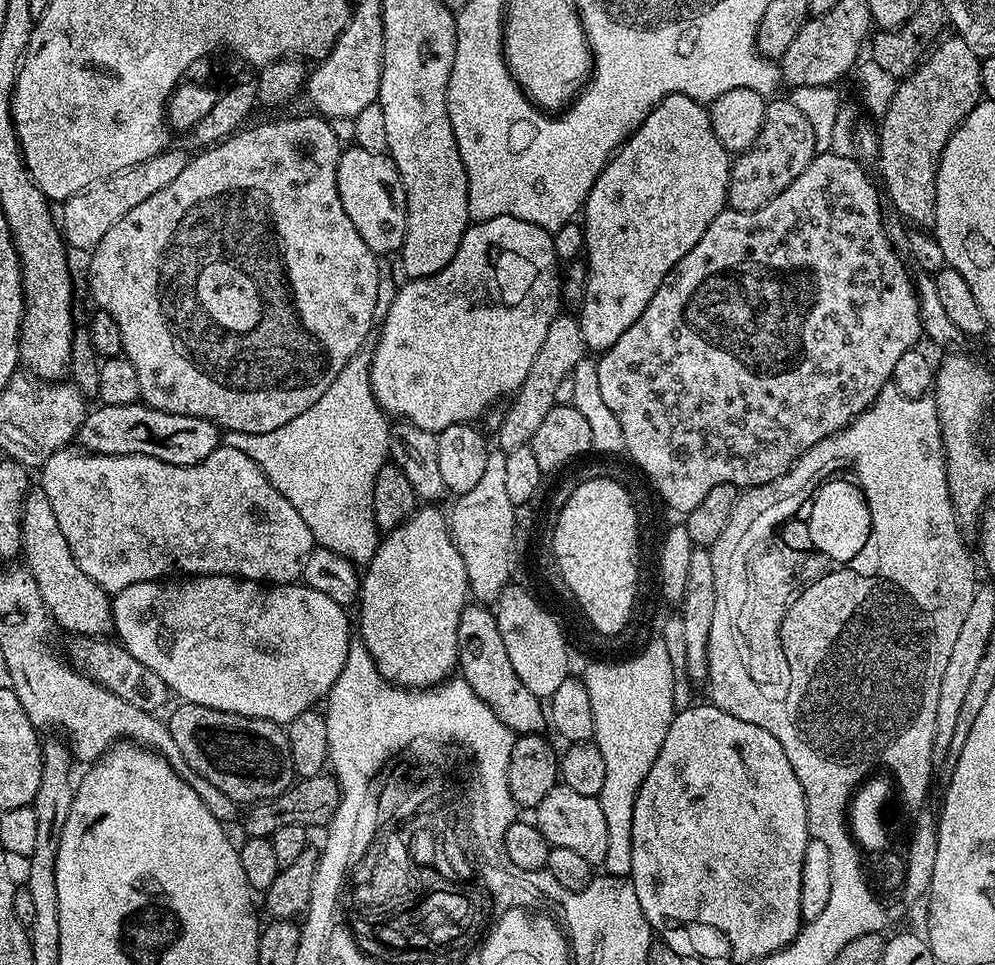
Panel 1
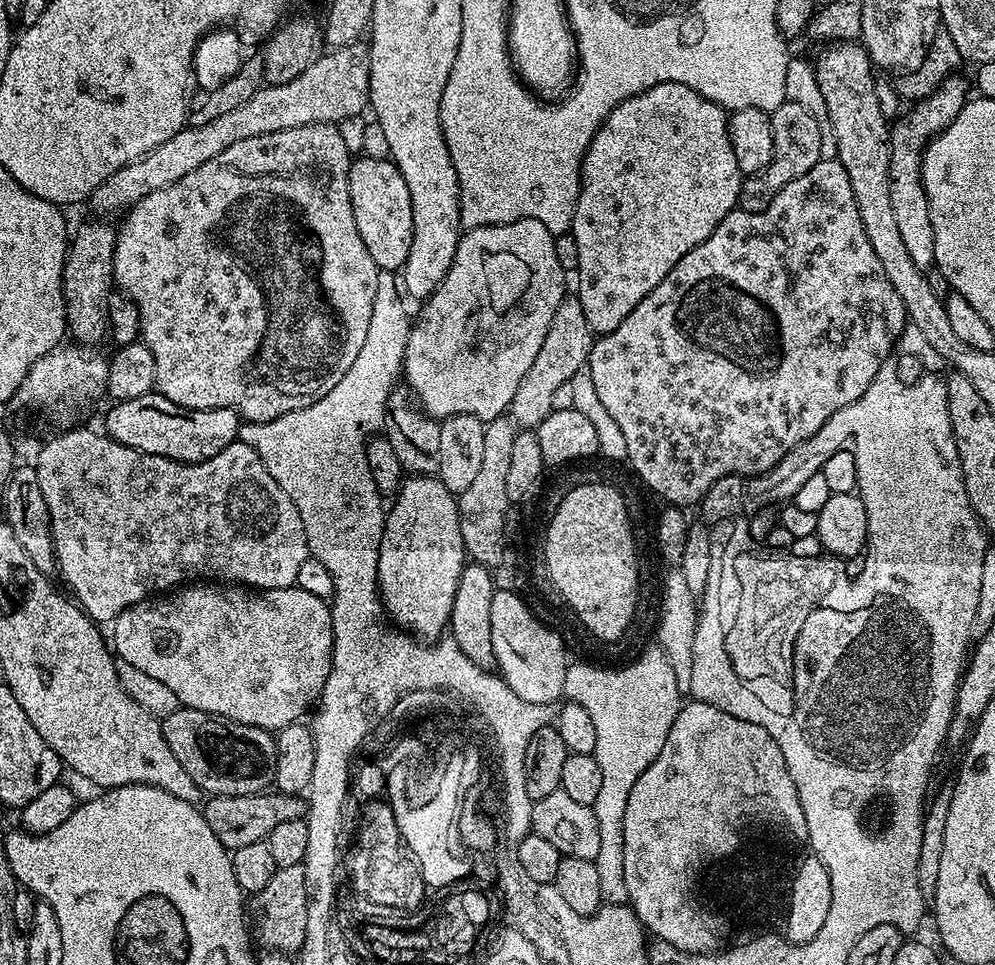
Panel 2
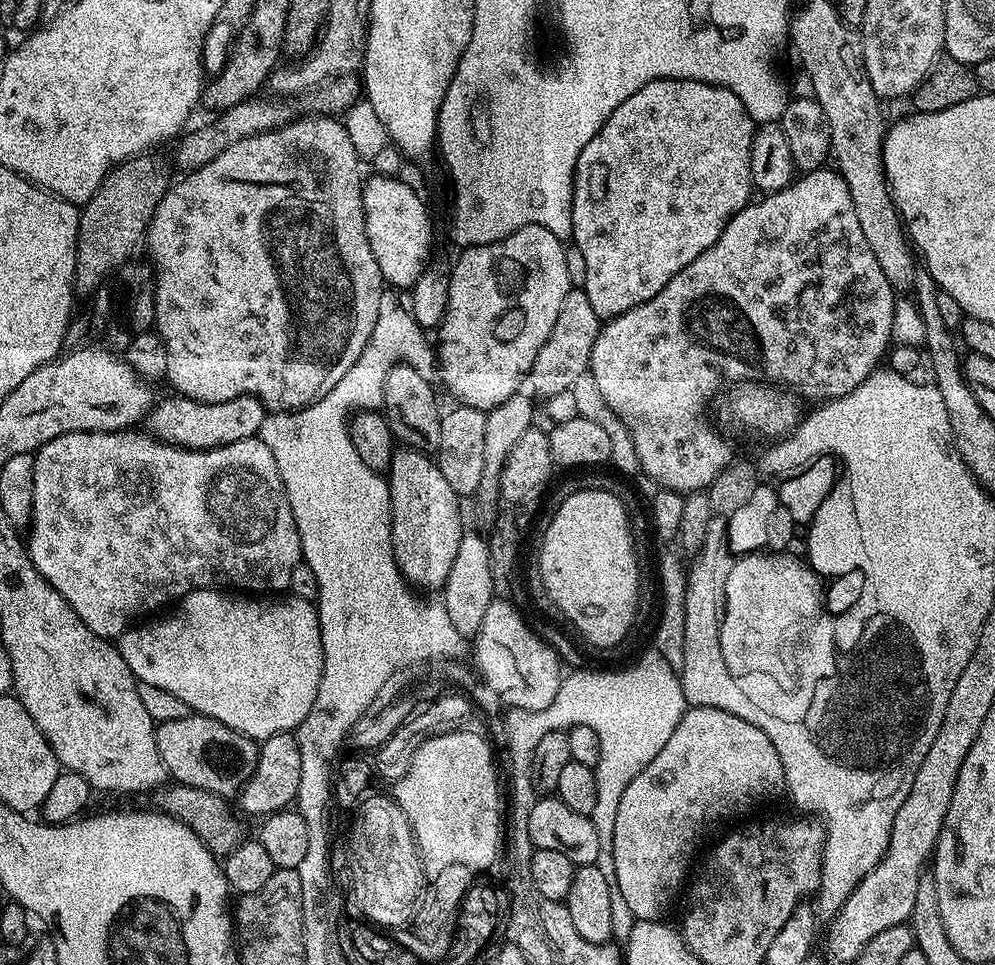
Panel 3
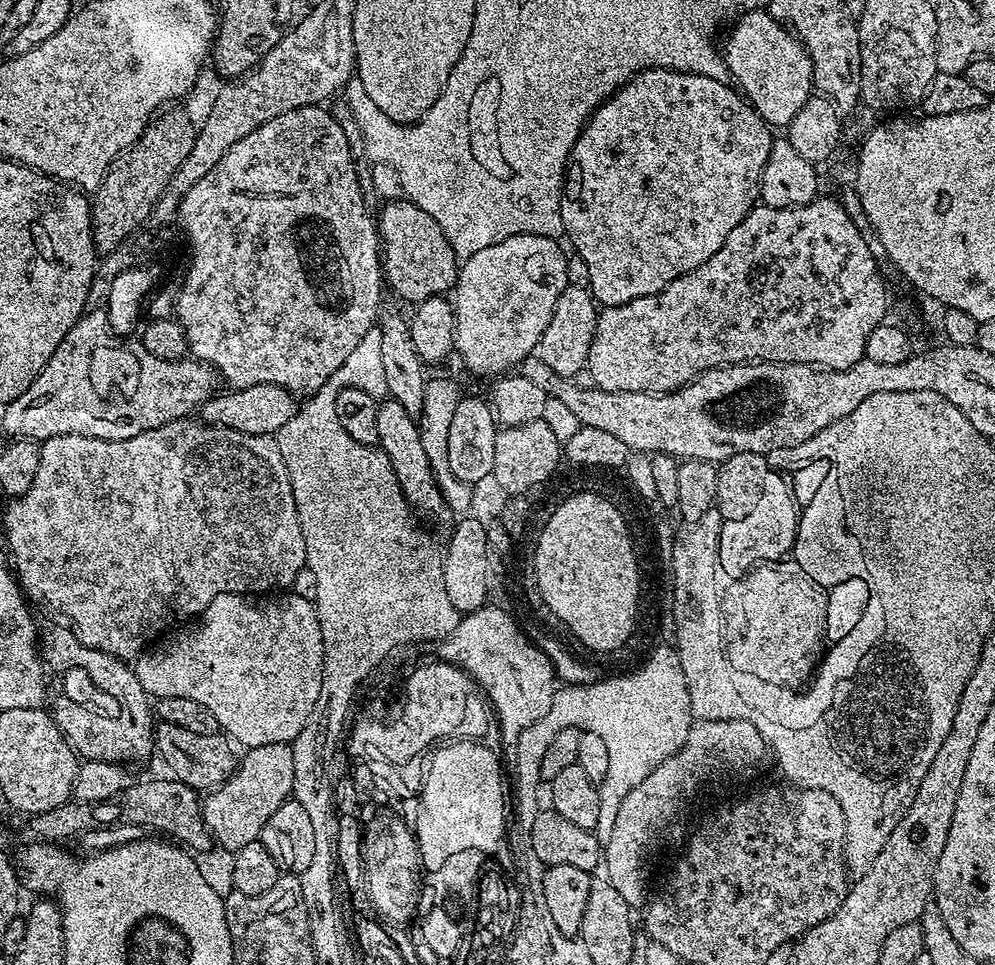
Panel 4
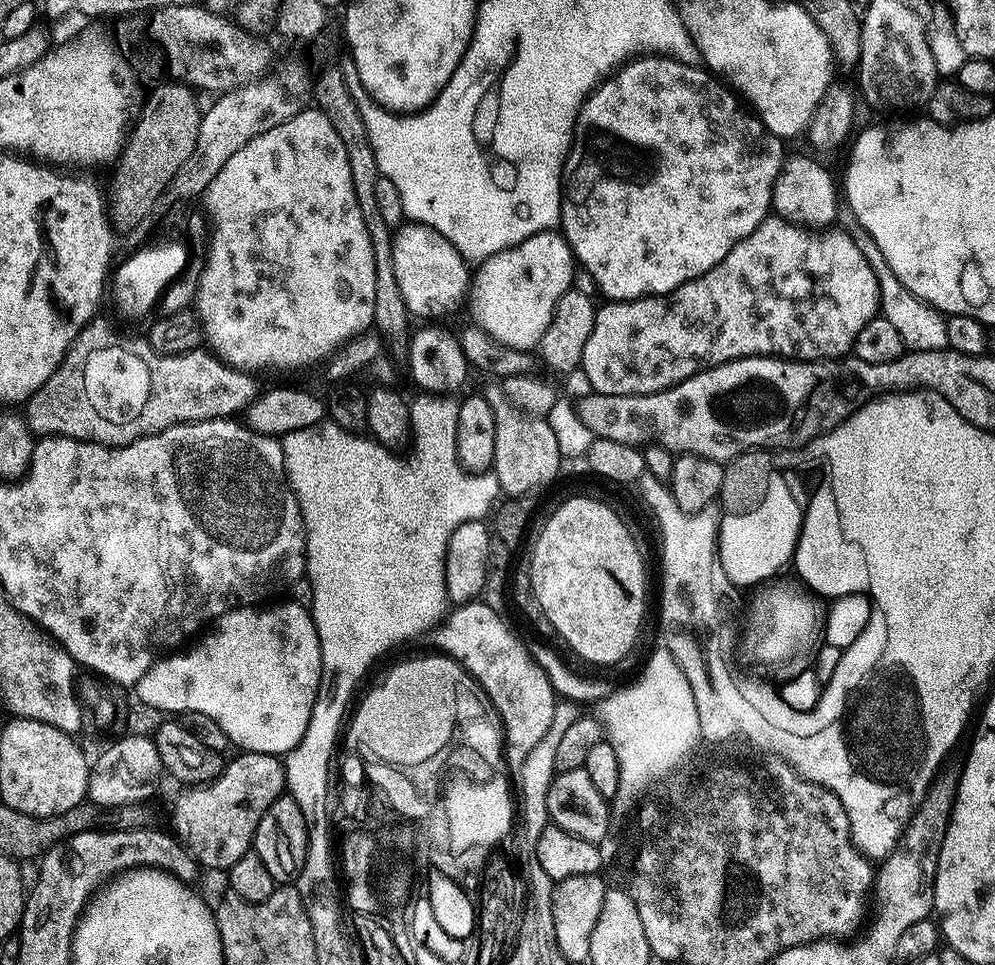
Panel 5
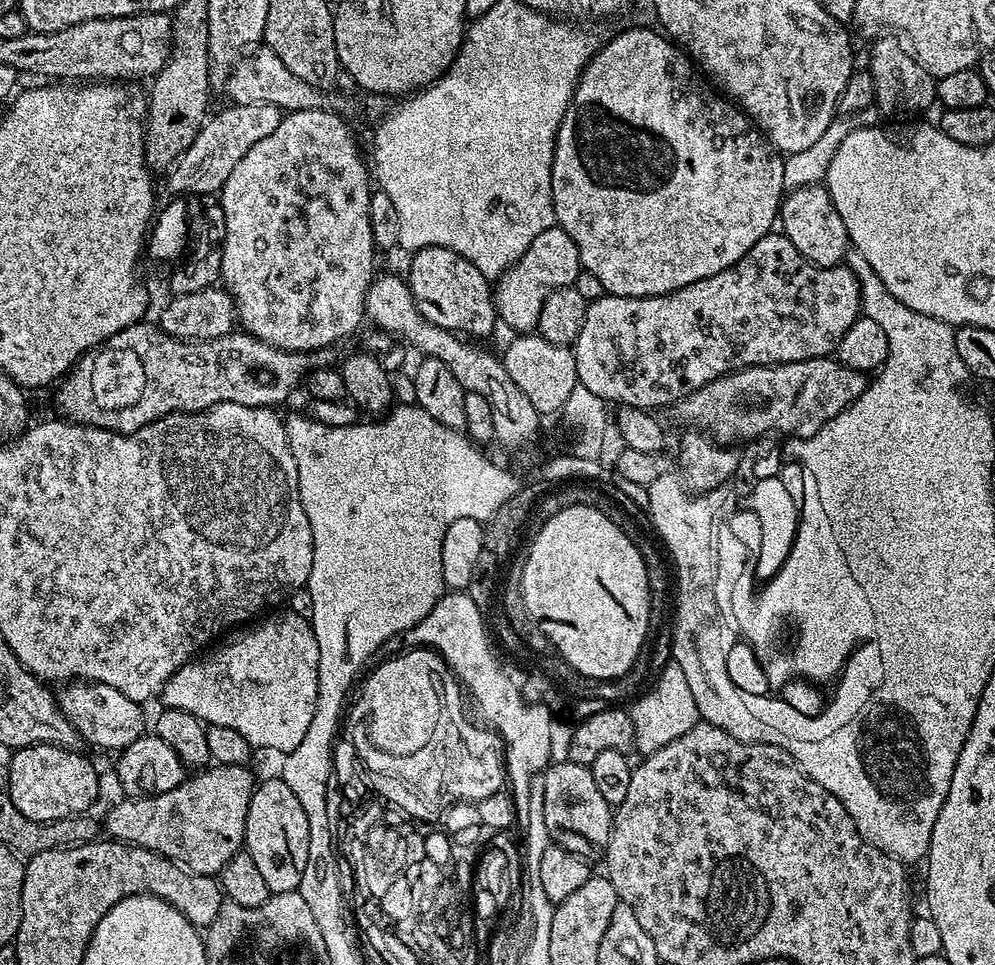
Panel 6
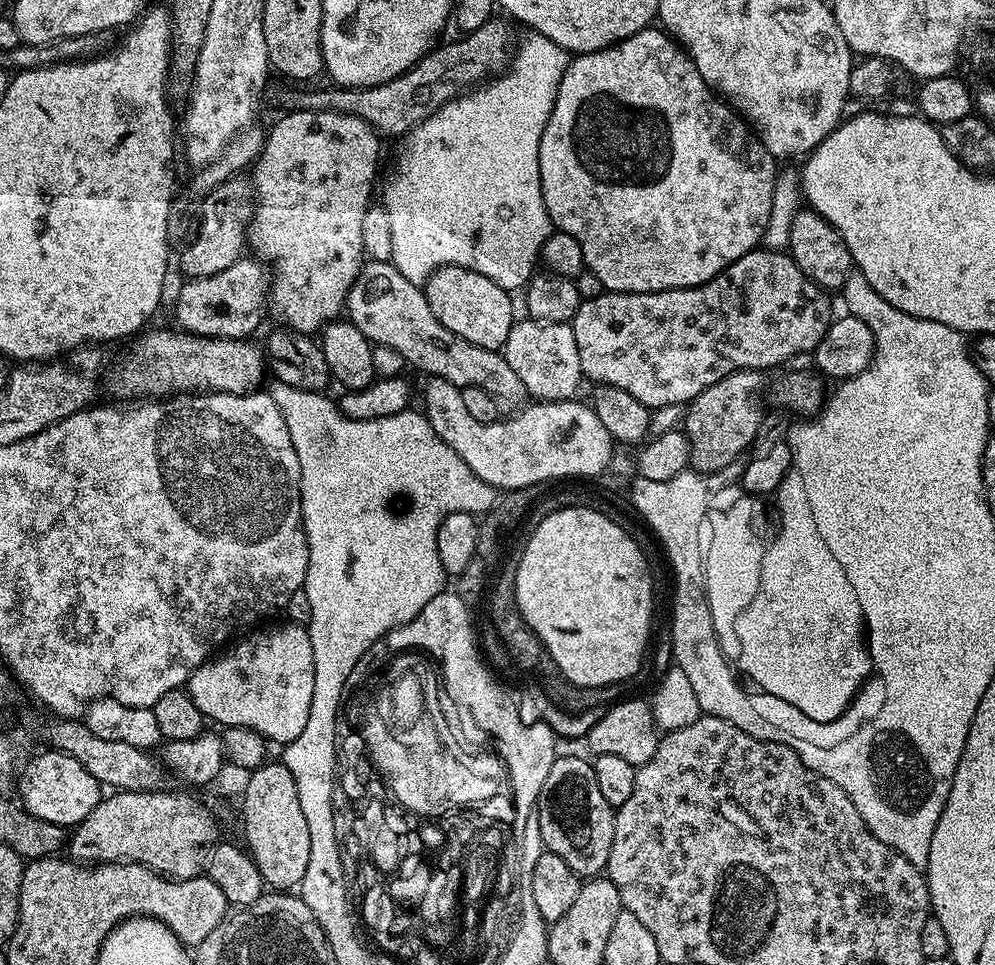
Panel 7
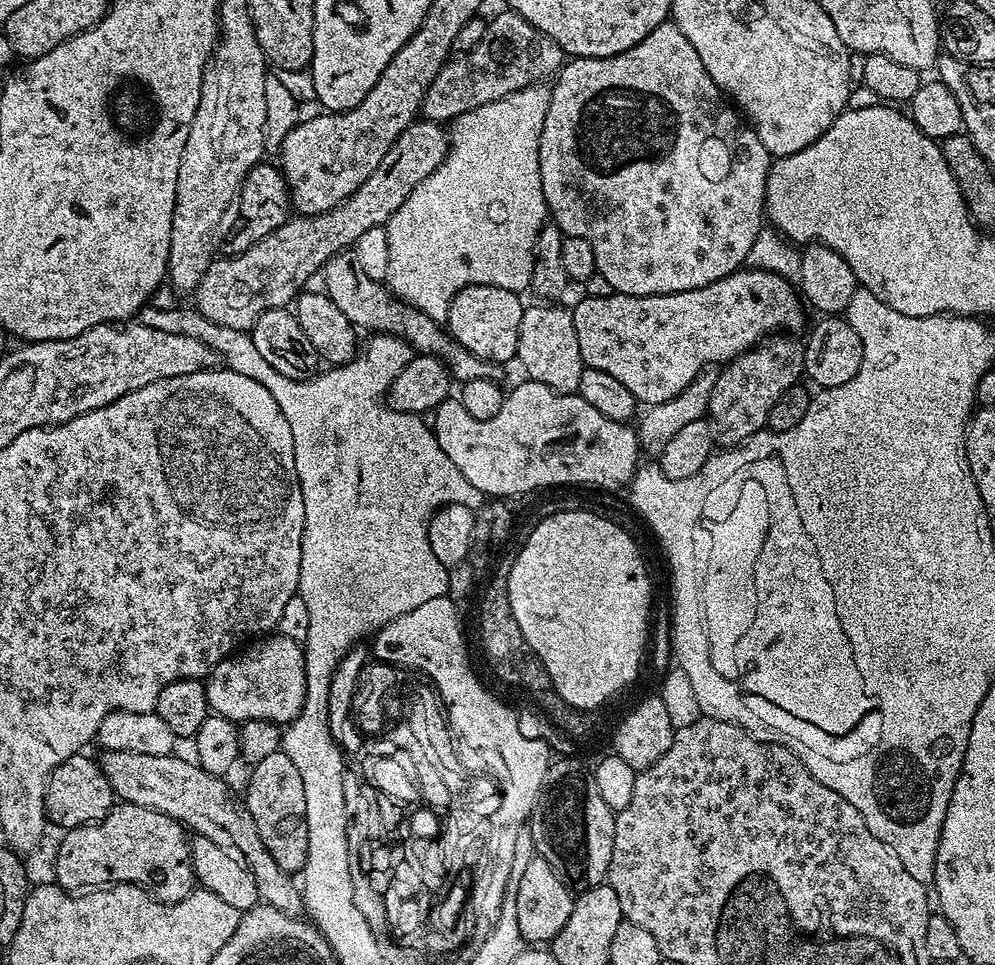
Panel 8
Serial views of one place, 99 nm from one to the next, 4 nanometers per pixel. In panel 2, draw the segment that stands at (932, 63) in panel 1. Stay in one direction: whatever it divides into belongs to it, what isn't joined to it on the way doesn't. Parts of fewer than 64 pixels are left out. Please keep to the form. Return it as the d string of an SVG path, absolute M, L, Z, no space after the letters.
M953 74L945 78L924 100L911 105L912 113L905 124L893 123L890 128L890 202L894 205L894 218L898 221L898 231L910 259L918 270L926 273L936 263L934 258L934 226L930 222L930 210L926 202L926 192L922 182L922 162L924 150L936 135L958 118L970 99L968 84Z

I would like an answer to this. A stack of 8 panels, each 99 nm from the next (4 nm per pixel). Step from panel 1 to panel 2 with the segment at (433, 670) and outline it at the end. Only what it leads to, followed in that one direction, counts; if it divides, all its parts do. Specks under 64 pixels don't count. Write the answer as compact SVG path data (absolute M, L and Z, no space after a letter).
M409 475L395 493L396 500L387 509L384 533L378 550L378 582L380 601L384 603L387 619L395 627L424 642L436 642L445 635L454 610L454 594L466 563L460 525L460 505L457 497L436 476Z

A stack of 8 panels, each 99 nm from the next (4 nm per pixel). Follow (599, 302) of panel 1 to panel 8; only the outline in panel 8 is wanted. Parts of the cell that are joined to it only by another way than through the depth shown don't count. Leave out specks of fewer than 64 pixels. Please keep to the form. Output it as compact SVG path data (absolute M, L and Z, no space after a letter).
M676 23L658 25L650 30L650 34L646 34L646 38L642 38L642 42L630 46L630 50L617 56L569 59L555 77L551 89L552 97L546 110L546 122L542 126L538 150L542 194L546 198L548 215L551 223L565 236L586 238L586 242L590 242L596 271L610 281L613 293L621 296L661 296L698 290L702 286L710 286L710 282L718 282L718 278L726 278L745 263L755 238L766 224L766 182L774 160L769 156L766 146L762 146L752 125L742 119L741 113L722 95L714 78L706 74L702 58L698 58L694 46L690 46L686 34L678 30Z

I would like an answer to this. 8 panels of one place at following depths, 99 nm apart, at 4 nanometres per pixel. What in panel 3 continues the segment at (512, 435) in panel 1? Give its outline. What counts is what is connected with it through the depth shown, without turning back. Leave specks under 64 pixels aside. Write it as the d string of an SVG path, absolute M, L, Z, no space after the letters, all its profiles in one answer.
M583 287L569 288L566 298L562 298L558 318L554 318L554 330L550 330L550 338L542 342L542 350L538 350L538 358L534 358L530 373L530 384L532 380L532 388L541 398L557 396L571 390L574 382L578 382L578 378L589 371L594 342L601 327L602 322L598 314L594 314L594 306L590 306L590 298L586 298Z

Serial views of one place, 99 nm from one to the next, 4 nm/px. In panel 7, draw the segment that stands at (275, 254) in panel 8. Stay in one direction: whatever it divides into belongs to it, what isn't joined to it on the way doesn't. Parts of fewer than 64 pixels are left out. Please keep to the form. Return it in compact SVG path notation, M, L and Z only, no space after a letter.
M241 258L240 260L234 262L229 269L222 270L221 273L211 274L209 277L198 277L196 279L185 279L183 281L184 285L180 288L180 293L176 296L176 320L183 331L193 335L193 336L211 336L217 340L243 340L245 338L251 337L252 331L260 324L260 319L263 318L264 312L266 316L266 305L270 300L270 272L267 267L261 261L255 258Z

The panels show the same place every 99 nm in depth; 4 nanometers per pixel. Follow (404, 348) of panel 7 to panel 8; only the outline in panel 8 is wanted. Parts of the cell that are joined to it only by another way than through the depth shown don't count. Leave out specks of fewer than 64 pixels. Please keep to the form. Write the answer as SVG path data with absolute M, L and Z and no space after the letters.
M345 250L339 252L337 256L331 256L323 266L323 276L323 291L332 299L334 306L338 306L338 310L342 310L346 318L350 318L350 322L358 330L364 331L365 328L365 333L368 334L398 336L410 345L413 353L421 356L436 356L448 367L448 375L453 381L463 382L474 378L494 381L501 379L501 365L491 364L488 360L470 354L470 350L466 350L458 341L452 339L437 321L396 297L387 283L372 280L370 274L364 274L362 266L358 266L355 251Z

